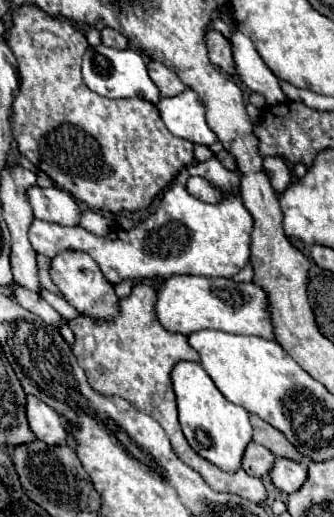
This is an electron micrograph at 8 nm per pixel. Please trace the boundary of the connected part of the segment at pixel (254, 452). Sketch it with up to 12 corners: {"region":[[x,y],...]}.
{"region":[[250,442],[242,468],[262,478],[272,470],[276,456],[268,448]]}

